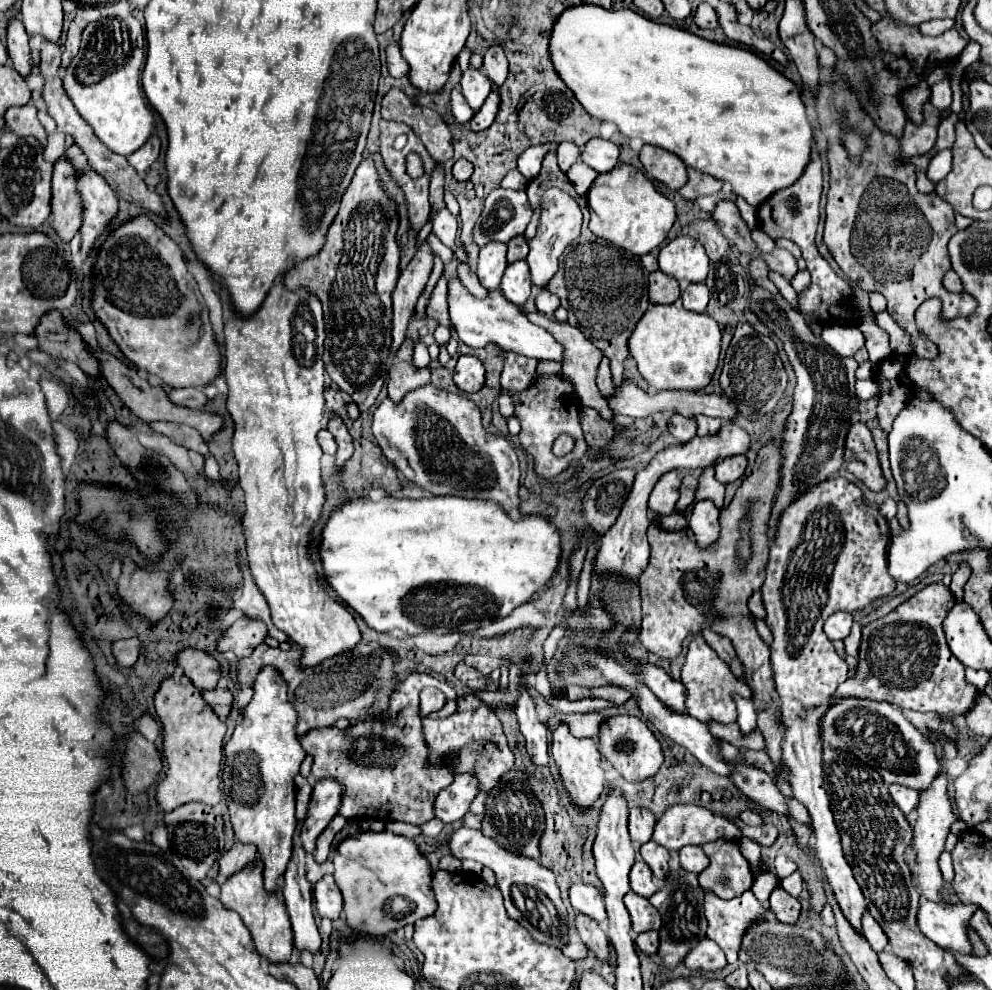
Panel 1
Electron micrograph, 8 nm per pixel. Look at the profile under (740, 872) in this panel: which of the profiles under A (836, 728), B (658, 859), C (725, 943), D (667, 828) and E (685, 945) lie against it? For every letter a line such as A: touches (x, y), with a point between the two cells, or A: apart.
A: apart
B: apart
C: touches (723, 898)
D: touches (720, 838)
E: touches (699, 884)

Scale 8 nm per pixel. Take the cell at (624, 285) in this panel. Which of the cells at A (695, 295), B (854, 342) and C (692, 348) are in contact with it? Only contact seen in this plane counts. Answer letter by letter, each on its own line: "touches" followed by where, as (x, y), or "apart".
A: apart
B: apart
C: touches (634, 328)

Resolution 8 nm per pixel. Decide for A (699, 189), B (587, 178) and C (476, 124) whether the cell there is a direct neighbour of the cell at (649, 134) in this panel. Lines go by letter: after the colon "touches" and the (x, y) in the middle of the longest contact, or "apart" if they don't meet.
A: touches (700, 171)
B: apart
C: apart

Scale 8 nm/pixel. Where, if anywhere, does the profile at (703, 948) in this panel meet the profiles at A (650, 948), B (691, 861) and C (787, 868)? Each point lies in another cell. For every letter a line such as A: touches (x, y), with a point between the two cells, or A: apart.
A: apart
B: apart
C: apart

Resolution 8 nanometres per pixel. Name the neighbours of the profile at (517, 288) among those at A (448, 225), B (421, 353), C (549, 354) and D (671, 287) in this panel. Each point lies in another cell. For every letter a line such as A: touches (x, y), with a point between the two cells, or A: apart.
A: apart
B: apart
C: touches (508, 299)
D: apart

